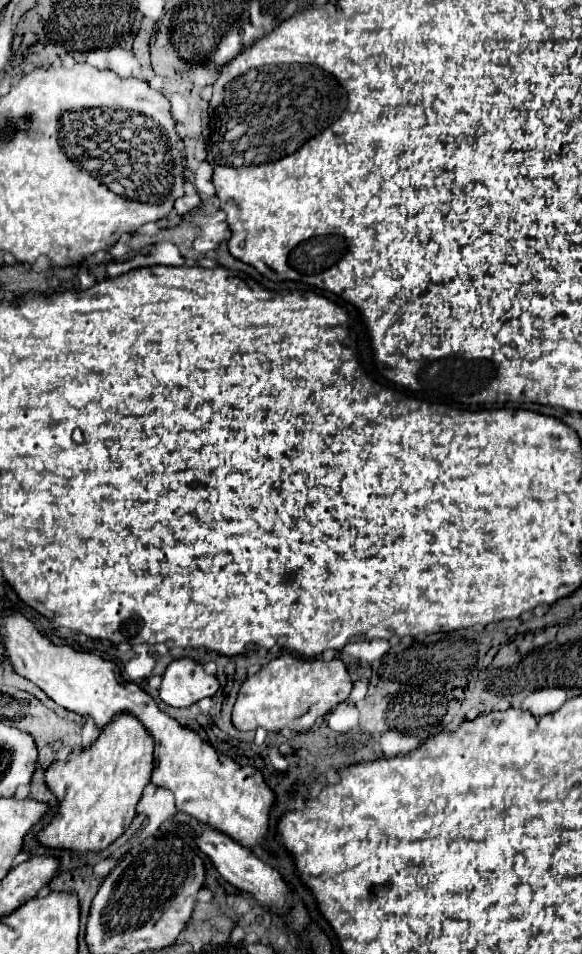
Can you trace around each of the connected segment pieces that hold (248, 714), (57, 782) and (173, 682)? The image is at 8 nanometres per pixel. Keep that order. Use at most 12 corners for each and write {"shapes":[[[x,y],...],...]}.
{"shapes":[[[340,658],[270,660],[242,682],[238,730],[306,732],[344,702]],[[116,716],[46,786],[46,848],[100,852],[132,824],[154,740]],[[190,658],[172,660],[160,700],[174,708],[214,696],[218,680]]]}

